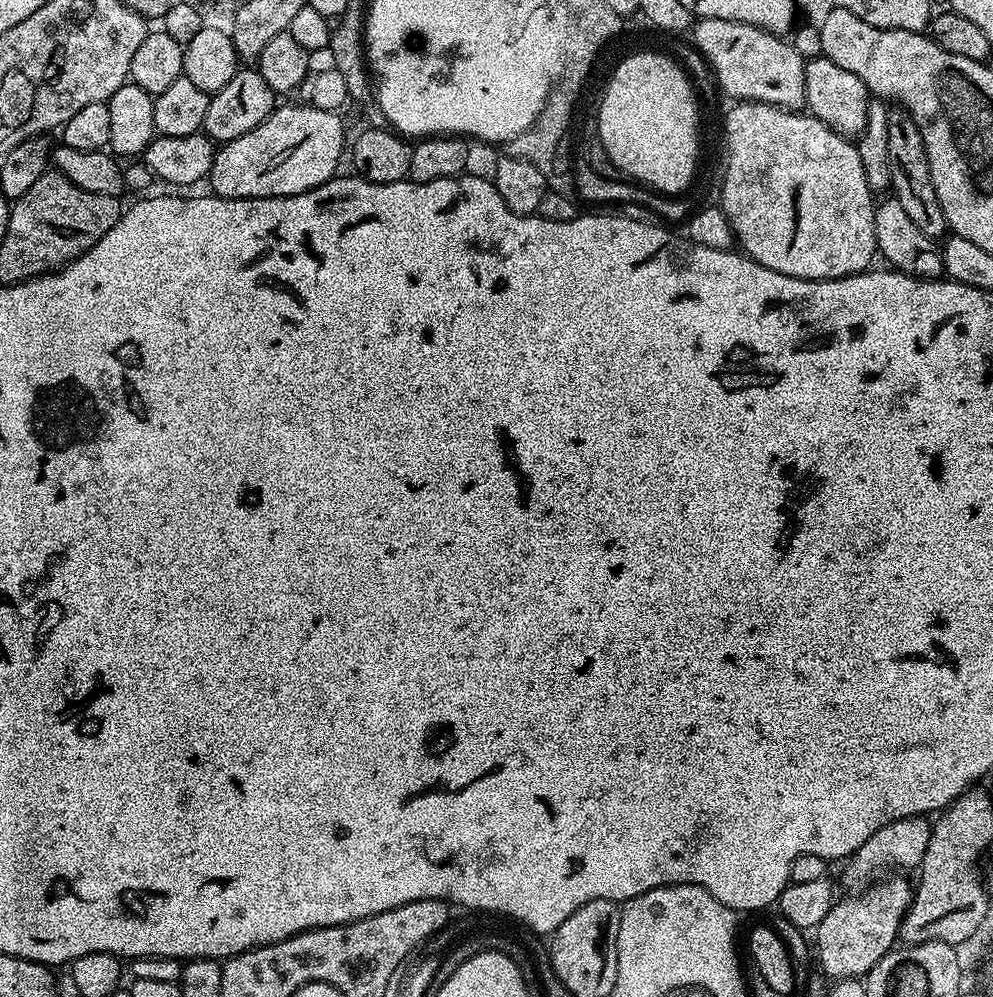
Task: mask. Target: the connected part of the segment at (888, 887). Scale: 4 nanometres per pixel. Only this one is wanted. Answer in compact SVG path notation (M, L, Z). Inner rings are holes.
M892 874L887 878L881 878L871 885L863 893L859 900L859 895L852 894L849 900L837 899L832 905L830 914L822 918L822 922L814 929L816 936L816 956L820 959L818 968L826 977L833 981L855 980L867 976L872 967L877 964L885 954L892 951L900 935L900 927L904 922L904 916L908 913L908 908L912 905L912 895L914 893L913 881L908 881L904 874Z

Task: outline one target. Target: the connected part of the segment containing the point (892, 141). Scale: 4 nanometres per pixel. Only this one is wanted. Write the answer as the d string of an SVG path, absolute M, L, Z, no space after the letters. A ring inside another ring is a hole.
M899 106L889 107L888 121L891 195L922 234L935 240L943 239L949 226L946 214L942 214L942 202L938 202L938 194L934 194L934 178L930 178L930 162L926 158L926 142L922 142L922 132L911 114Z

